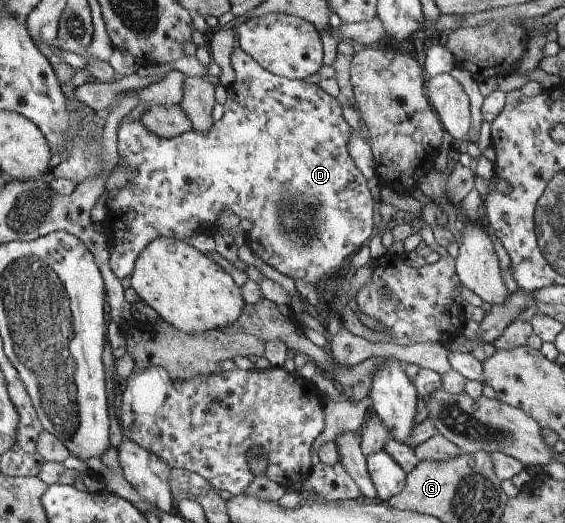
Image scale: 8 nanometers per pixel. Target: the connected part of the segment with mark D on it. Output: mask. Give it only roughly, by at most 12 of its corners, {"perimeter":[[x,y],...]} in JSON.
{"perimeter":[[241,47],[222,118],[124,117],[101,222],[132,274],[223,211],[294,280],[376,230],[340,99]]}

